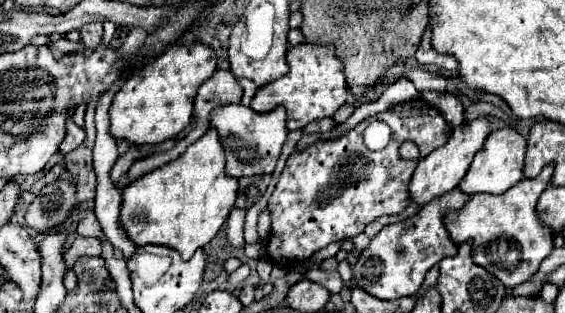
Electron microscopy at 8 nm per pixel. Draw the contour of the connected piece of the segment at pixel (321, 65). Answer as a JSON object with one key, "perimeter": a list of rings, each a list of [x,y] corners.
{"perimeter":[[[317,44],[293,46],[287,52],[287,64],[289,72],[283,78],[257,90],[251,102],[251,108],[255,112],[263,114],[275,110],[277,106],[283,106],[287,110],[287,130],[301,130],[313,120],[331,118],[347,102],[349,88],[343,74],[343,62],[335,56],[333,46]]]}

